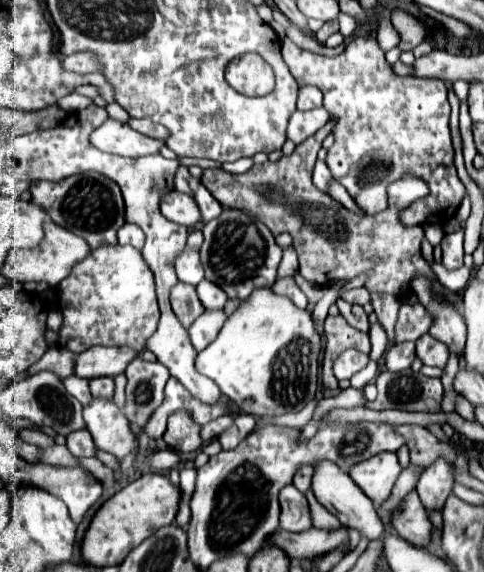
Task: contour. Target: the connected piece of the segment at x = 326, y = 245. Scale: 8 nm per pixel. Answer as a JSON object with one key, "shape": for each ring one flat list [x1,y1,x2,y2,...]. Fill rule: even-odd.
{"shape":[[333,121,299,143,291,155,281,157,275,163,267,161,255,165,243,175,233,175,223,169,207,169,203,171,201,181,223,207,255,215,273,235,289,233,299,255,299,273,309,283,327,285,339,279,351,281,357,275,367,273,365,289,369,293,391,293,401,297,411,291,411,279,415,275,425,275,431,281,433,293,457,307,459,297,437,281,421,255,421,241,425,237,421,225,403,227,397,219,399,211,395,211,395,207,377,215,355,215,313,185,311,173,317,161,317,151,321,149,323,137,331,133,331,127]]}

